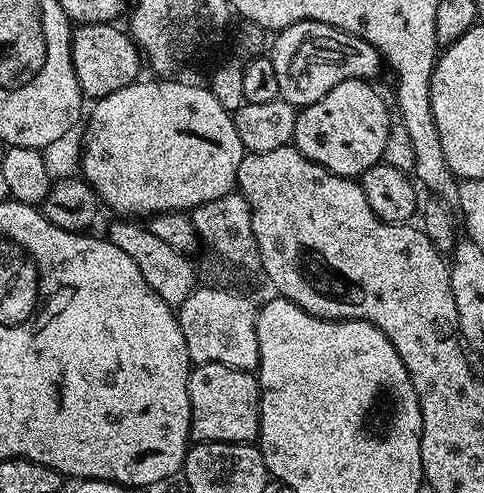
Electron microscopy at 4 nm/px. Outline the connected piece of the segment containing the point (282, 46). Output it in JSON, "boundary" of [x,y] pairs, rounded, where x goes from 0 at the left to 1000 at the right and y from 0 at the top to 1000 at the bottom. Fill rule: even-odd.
{"boundary":[[[618,43],[576,61],[568,75],[558,114],[574,152],[579,197],[614,217],[665,201],[669,183],[698,176],[698,168],[723,160],[769,160],[789,140],[787,112],[764,87],[655,43]]]}

